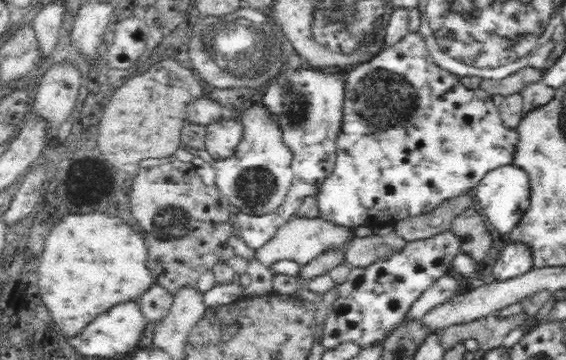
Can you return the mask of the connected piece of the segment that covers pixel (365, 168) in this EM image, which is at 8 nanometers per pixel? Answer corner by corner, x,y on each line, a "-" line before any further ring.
409,32
404,39
401,39
388,47
380,50
375,56
370,57
370,61
358,65
348,77
346,77
345,101
343,105
344,121
340,137
338,137
337,159
333,172
321,183
316,196
320,206
320,217
330,219
335,223
349,225
354,229
360,225
370,226
370,223
392,224
398,223
408,217
414,217
430,210
433,210
440,204
445,204
453,198
468,193
473,187
480,183
486,173
496,167
508,165
512,161
512,154
516,147
517,135
512,127
508,127
502,118
500,108
492,100
492,96
486,93
481,87
470,89
454,75
451,75
445,69
440,69
434,63
428,48
426,48
425,39
417,32

